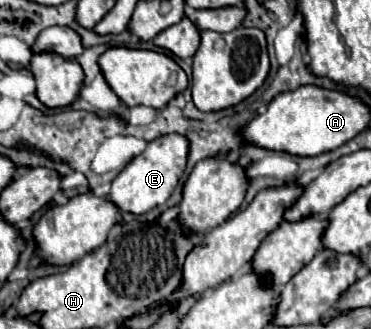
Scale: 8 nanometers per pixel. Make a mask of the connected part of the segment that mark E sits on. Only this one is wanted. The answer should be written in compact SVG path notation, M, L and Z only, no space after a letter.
M171 133L171 135L153 139L147 145L147 149L141 155L137 155L137 159L133 159L113 179L107 199L113 201L121 211L129 211L129 213L137 213L137 215L145 213L157 205L163 205L169 199L169 195L173 195L179 179L183 177L187 157L189 157L189 139L185 139L185 135Z

